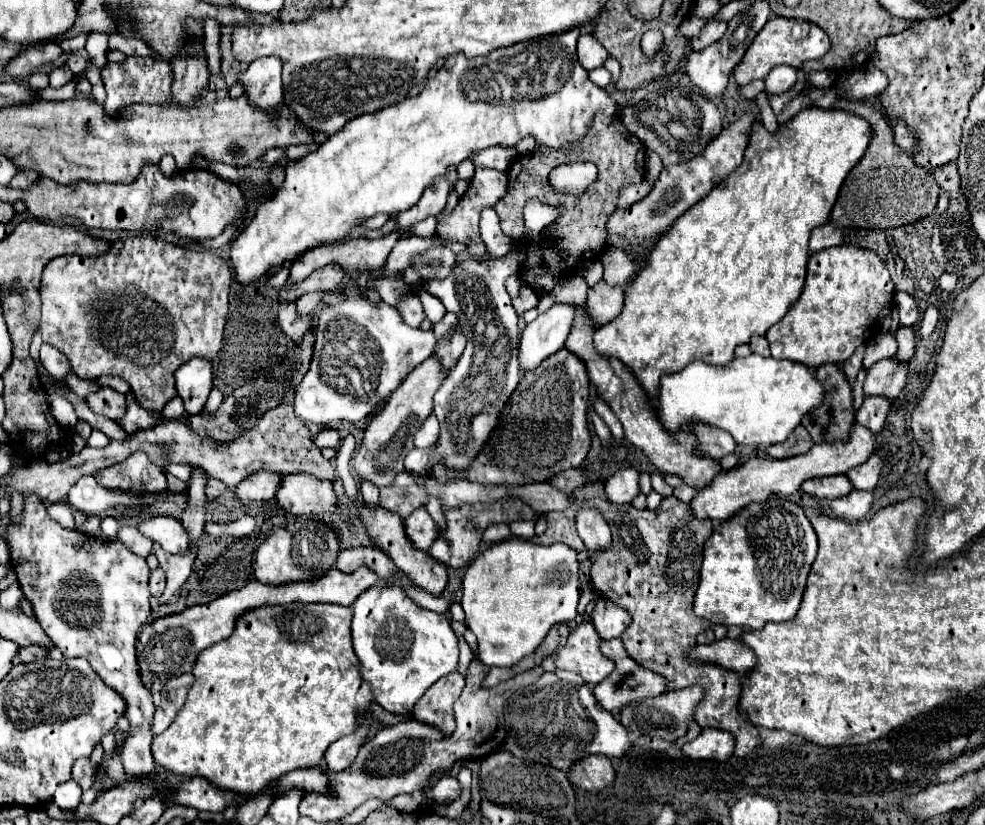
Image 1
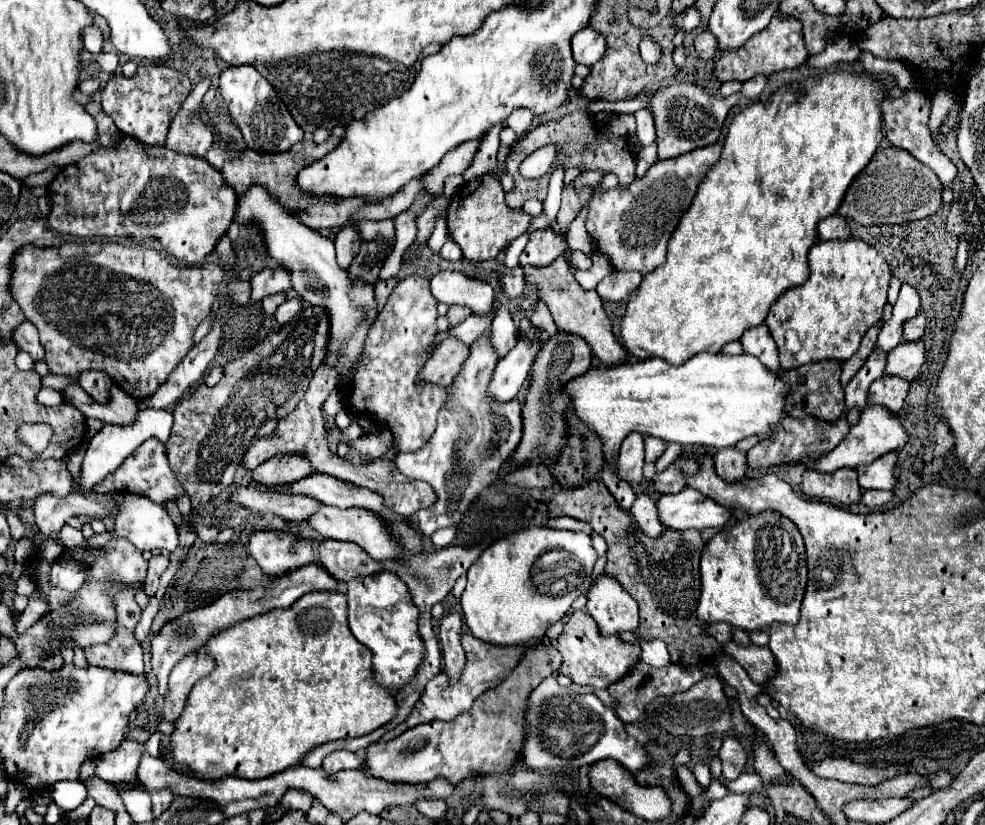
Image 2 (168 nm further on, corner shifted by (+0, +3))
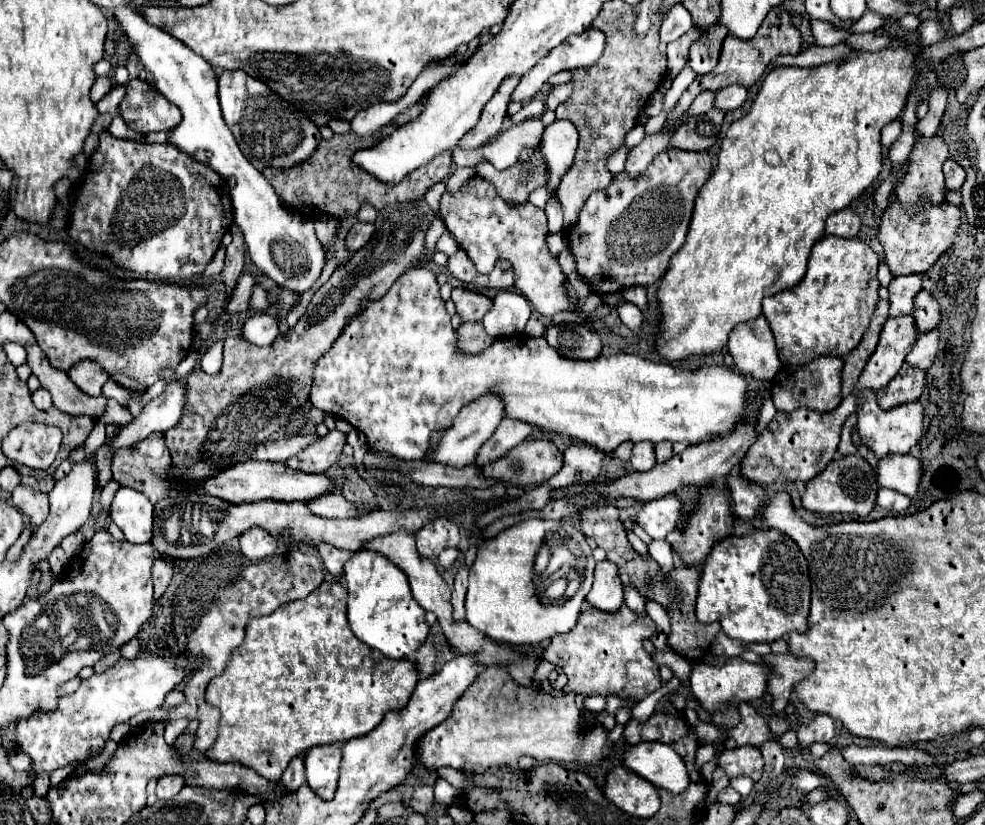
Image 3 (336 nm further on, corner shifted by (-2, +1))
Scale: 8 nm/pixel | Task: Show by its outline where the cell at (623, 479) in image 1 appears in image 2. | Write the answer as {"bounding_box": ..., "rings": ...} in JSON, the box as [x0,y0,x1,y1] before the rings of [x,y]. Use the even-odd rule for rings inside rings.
{"bounding_box":[620,433,644,483],"rings":[[[630,433],[622,447],[620,447],[620,475],[626,483],[640,483],[642,481],[642,467],[644,467],[644,439],[638,433]]]}

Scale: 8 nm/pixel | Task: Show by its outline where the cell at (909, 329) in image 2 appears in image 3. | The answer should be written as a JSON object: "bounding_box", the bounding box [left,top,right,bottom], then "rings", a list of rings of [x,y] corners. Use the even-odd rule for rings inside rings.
{"bounding_box":[914,291,940,333],"rings":[[[920,291],[916,295],[916,309],[914,309],[914,323],[918,333],[928,333],[936,329],[940,321],[940,307],[932,295]]]}

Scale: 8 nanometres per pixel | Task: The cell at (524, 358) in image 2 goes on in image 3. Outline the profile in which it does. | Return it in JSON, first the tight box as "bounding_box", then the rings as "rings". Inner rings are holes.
{"bounding_box":[428,393,504,467],"rings":[[[484,393],[482,397],[478,397],[476,401],[468,403],[456,417],[456,421],[452,423],[452,427],[446,431],[446,435],[440,439],[438,447],[434,449],[434,453],[428,457],[432,461],[440,461],[446,465],[454,465],[454,467],[464,467],[464,465],[472,465],[480,445],[484,441],[490,439],[490,435],[496,431],[498,423],[504,417],[504,401],[498,393]]]}

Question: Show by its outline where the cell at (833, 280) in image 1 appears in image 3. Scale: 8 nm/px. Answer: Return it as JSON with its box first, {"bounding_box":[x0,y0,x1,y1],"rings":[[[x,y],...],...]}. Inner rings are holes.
{"bounding_box":[762,235,880,367],"rings":[[[824,235],[812,247],[806,277],[796,287],[764,299],[764,305],[762,305],[764,317],[768,319],[768,323],[772,327],[772,333],[776,337],[776,345],[778,345],[778,355],[784,365],[800,367],[822,355],[844,357],[862,341],[862,337],[870,325],[870,319],[874,315],[876,303],[880,299],[878,297],[878,289],[880,289],[878,263],[880,263],[880,257],[864,241]]]}

